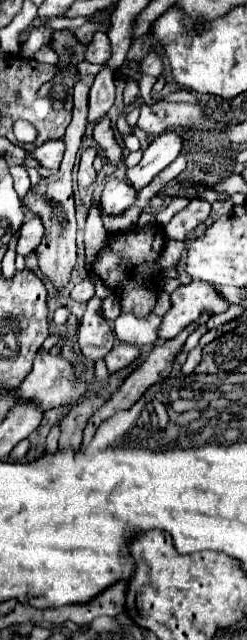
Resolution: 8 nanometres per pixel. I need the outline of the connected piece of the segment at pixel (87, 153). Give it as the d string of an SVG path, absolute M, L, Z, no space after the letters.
M89 146L83 150L81 154L81 162L79 162L79 186L91 186L95 182L95 168L93 168L93 160L97 156L97 148Z

